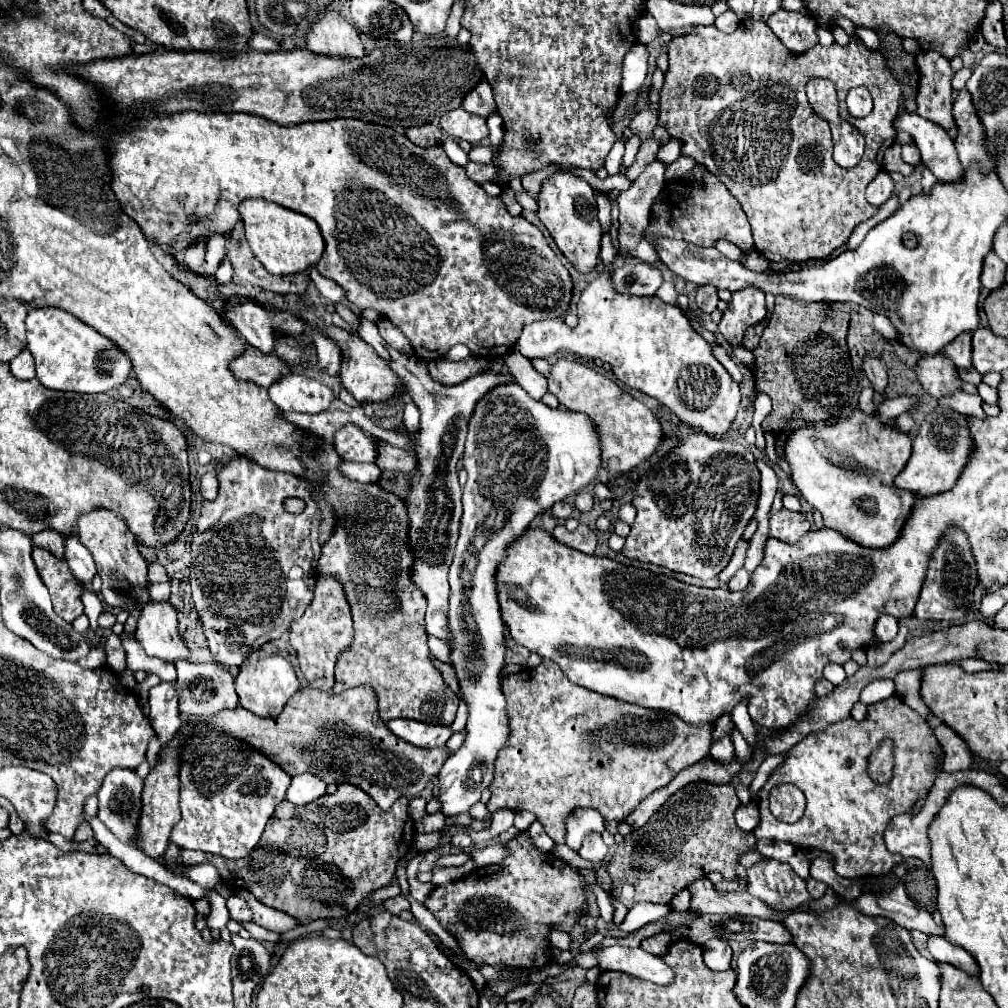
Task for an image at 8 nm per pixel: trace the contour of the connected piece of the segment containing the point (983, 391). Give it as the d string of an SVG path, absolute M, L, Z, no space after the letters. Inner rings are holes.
M981 383L977 389L979 389L979 395L981 395L981 399L983 399L985 403L995 405L995 403L999 401L999 393L997 393L997 389L993 389L993 387L985 385L985 383Z

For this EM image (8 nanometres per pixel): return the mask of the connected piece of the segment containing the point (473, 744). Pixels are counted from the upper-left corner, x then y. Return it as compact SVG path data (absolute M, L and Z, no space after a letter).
M501 385L493 389L473 413L469 423L469 435L465 443L465 469L469 479L463 495L463 517L461 535L455 547L455 557L449 567L449 627L453 627L453 669L459 675L461 693L469 703L467 739L449 761L445 761L439 773L439 803L445 817L469 813L471 805L481 799L481 791L493 779L493 763L497 751L507 739L507 715L505 697L501 693L501 667L505 665L505 625L501 621L499 599L497 599L497 569L507 557L507 549L525 533L527 525L535 515L549 509L553 503L563 501L579 491L589 489L597 483L601 469L601 433L599 427L585 413L575 413L563 407L549 407L529 397L519 385Z

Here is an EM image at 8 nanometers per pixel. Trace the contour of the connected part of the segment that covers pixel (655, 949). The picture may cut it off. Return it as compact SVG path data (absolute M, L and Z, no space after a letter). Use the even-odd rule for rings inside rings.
M657 933L657 935L649 937L649 939L645 939L645 941L641 943L641 947L643 947L645 951L653 953L653 955L661 955L661 953L665 953L665 947L669 945L669 941L671 941L671 935L667 935L667 933Z

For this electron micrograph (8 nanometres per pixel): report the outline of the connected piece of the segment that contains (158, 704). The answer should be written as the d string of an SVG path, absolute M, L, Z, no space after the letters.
M159 683L149 691L149 721L161 741L161 747L167 747L173 735L183 725L177 709L177 693L173 683Z

